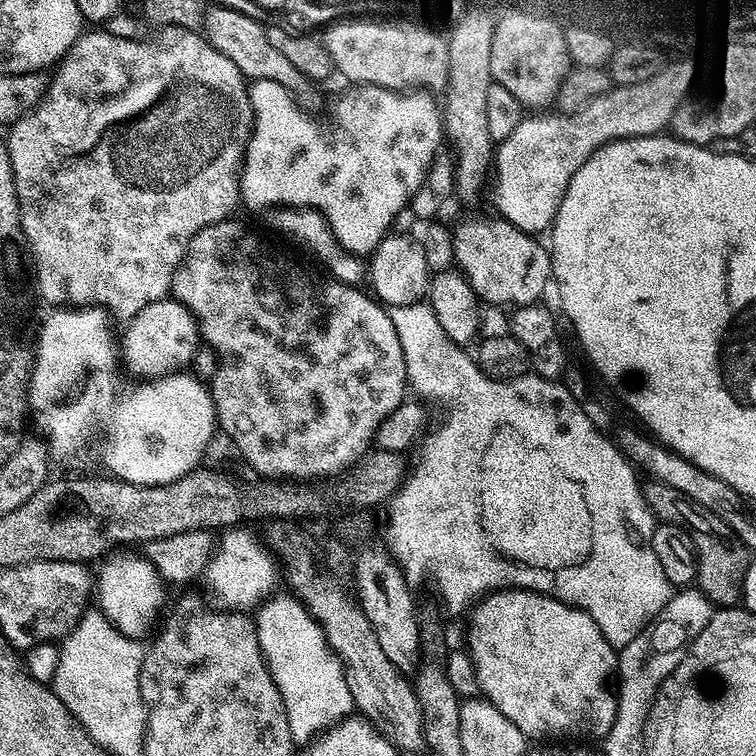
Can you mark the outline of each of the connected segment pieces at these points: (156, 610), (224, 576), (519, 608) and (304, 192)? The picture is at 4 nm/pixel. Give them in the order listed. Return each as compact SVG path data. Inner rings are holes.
M139 559L112 567L101 580L98 580L98 596L100 592L98 608L122 634L126 634L131 640L144 642L153 635L161 619L160 607L164 604L166 584L160 579L151 563ZM156 619L158 619L157 624Z
M237 526L227 529L224 536L219 537L218 547L213 551L212 559L208 562L206 577L208 588L221 600L223 607L228 610L255 609L265 603L273 595L276 588L276 564L273 553L260 545L260 540L249 529Z
M513 588L511 590L501 590L493 592L481 599L479 603L471 609L470 617L472 621L468 624L468 645L466 651L472 658L472 665L476 671L476 677L480 683L480 692L483 699L492 703L495 708L502 710L502 714L506 714L506 718L510 718L510 722L514 722L514 726L518 726L518 730L522 730L525 738L532 742L568 742L573 736L576 742L600 742L603 741L604 735L610 730L610 726L616 717L616 692L608 685L608 679L614 676L614 669L618 664L617 653L608 645L606 638L602 634L602 630L598 630L598 626L594 622L594 618L590 618L588 612L582 611L580 608L571 608L568 604L556 600L553 596L545 596L542 592L530 592L523 588Z
M254 80L247 85L248 102L251 105L251 127L250 135L244 150L242 159L242 171L239 173L240 199L252 208L275 209L277 206L287 206L289 208L311 208L323 216L324 221L330 226L334 238L357 258L367 257L373 253L380 241L389 235L392 223L396 220L396 215L400 211L407 209L411 205L412 199L419 186L422 185L423 176L427 173L428 167L438 152L441 151L442 141L445 139L444 126L442 123L442 112L431 95L423 90L412 90L405 94L403 91L392 91L386 88L370 84L349 87L349 92L336 104L336 129L332 132L332 144L320 133L320 128L304 114L305 109L294 99L292 93L287 92L278 82L273 80Z

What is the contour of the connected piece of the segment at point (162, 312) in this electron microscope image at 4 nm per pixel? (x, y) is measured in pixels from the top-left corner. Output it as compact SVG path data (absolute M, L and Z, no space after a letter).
M175 298L151 303L132 316L121 337L122 360L144 378L159 378L179 373L191 365L194 354L200 349L199 328L193 314Z

